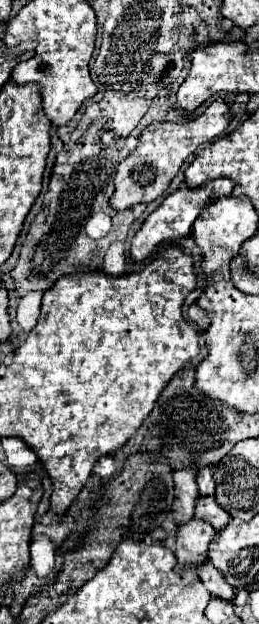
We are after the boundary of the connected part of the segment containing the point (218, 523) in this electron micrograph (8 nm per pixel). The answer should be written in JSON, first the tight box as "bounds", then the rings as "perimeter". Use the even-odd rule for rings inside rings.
{"bounds":[195,497,231,531],"perimeter":[[[199,497],[197,507],[195,507],[195,517],[203,519],[203,521],[209,521],[215,531],[221,531],[231,521],[231,517],[215,503],[213,497],[209,497],[209,499]]]}

